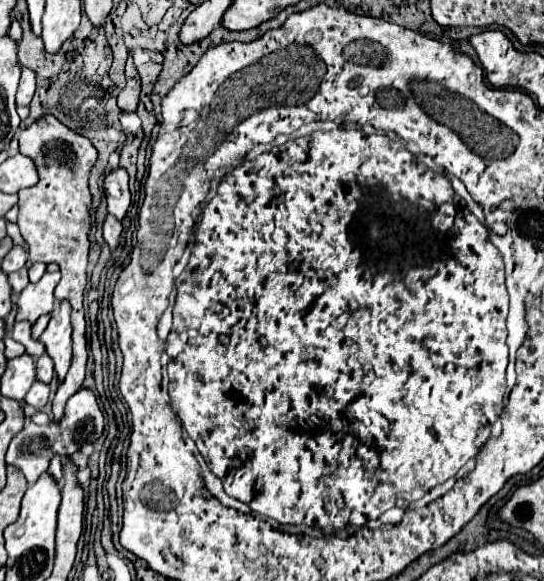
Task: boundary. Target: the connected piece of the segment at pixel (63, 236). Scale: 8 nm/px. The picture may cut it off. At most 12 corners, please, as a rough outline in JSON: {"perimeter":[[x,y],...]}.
{"perimeter":[[53,115],[23,129],[39,183],[19,191],[31,261],[57,263],[73,305],[61,421],[85,379],[83,293],[97,149]]}

